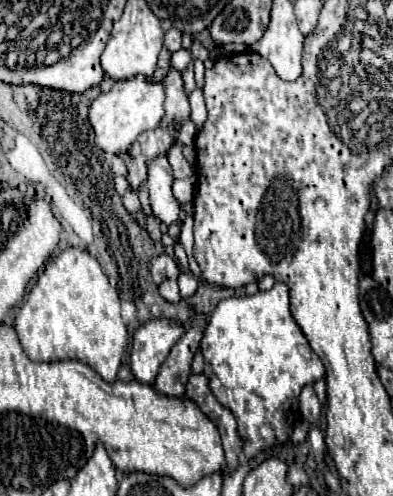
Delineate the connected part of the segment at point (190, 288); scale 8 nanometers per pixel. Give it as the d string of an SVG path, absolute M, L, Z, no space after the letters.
M180 273L178 277L178 287L180 287L180 295L186 299L190 295L194 295L196 287L198 287L198 279L192 273Z

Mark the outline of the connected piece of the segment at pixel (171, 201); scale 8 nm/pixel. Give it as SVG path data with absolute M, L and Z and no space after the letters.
M164 155L156 157L148 167L148 189L150 189L150 203L154 209L154 215L166 223L172 225L180 219L180 203L172 195L172 167Z

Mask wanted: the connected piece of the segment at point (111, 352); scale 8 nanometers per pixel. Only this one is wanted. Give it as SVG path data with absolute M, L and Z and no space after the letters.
M78 247L64 249L58 257L50 259L38 275L36 285L26 295L20 311L16 313L16 333L24 353L36 363L54 363L76 359L90 365L106 383L116 381L116 373L122 363L122 353L128 345L128 331L120 317L120 299L116 289L110 287L108 277L100 269L98 261Z

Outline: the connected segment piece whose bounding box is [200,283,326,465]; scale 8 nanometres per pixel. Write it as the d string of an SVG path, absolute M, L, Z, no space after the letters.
M284 283L256 295L230 297L218 303L200 343L204 375L222 407L230 409L242 439L240 465L274 445L286 445L300 417L298 397L304 385L324 377L324 365L290 315L290 295Z

